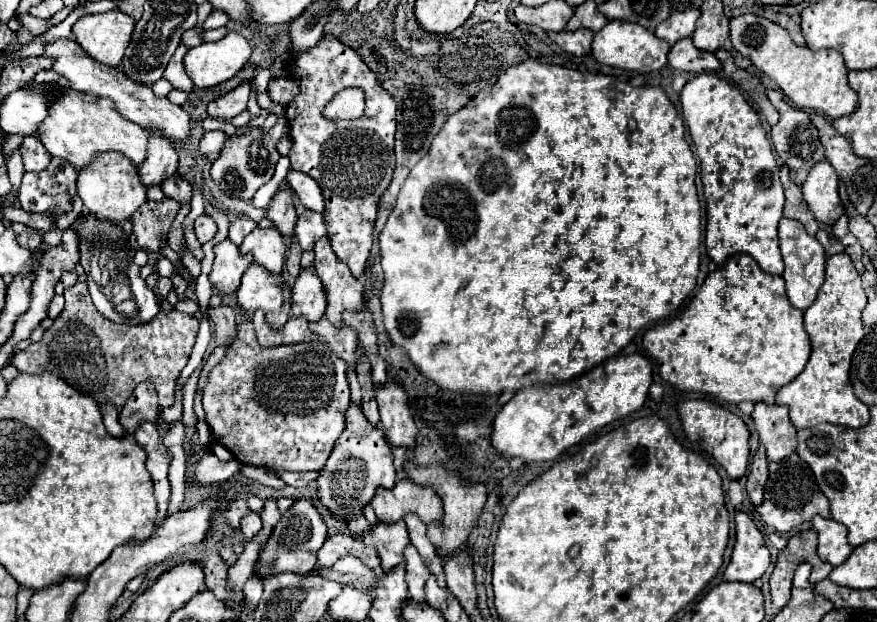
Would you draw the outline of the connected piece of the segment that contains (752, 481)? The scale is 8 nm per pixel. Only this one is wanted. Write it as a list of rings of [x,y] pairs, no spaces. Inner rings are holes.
[[[759,446],[757,454],[753,456],[749,476],[747,476],[747,494],[755,506],[763,502],[765,482],[767,482],[767,456],[765,456],[765,446]]]

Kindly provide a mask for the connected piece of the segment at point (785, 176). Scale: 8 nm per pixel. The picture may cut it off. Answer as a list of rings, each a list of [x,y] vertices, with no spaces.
[[[787,166],[781,168],[781,184],[785,188],[785,210],[783,210],[783,216],[799,220],[805,226],[807,234],[811,234],[811,236],[817,234],[819,224],[809,214],[809,208],[807,208],[807,204],[801,198],[801,188],[789,180],[789,168]]]

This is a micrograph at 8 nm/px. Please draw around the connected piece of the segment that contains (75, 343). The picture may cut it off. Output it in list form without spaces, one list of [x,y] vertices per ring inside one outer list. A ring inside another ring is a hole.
[[[159,278],[153,288],[159,302],[159,314],[151,322],[131,326],[107,320],[95,308],[87,284],[77,282],[71,288],[65,288],[65,308],[55,318],[45,336],[39,342],[31,344],[27,350],[15,352],[11,364],[19,372],[27,374],[41,374],[47,370],[63,378],[79,392],[95,398],[99,404],[109,398],[117,406],[117,410],[123,408],[135,386],[147,380],[157,388],[159,406],[171,406],[175,382],[189,360],[199,332],[197,318],[177,312],[175,308],[171,312],[163,312],[161,304],[167,298],[171,286],[171,278]]]

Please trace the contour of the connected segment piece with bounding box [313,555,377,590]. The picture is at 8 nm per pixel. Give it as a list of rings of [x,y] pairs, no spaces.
[[[346,555],[339,561],[335,562],[333,568],[329,570],[321,570],[321,568],[315,568],[313,572],[317,572],[319,576],[323,578],[329,578],[329,580],[337,580],[341,584],[355,584],[359,588],[371,588],[375,586],[375,574],[371,568],[363,566],[363,562],[353,555]]]

